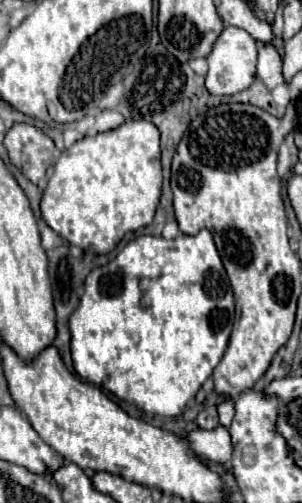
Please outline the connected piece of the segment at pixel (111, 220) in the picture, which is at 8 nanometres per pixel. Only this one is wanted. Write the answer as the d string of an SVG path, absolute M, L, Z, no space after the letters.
M144 119L126 121L118 129L82 137L66 149L54 163L54 173L42 195L44 221L62 235L64 241L96 255L110 253L128 231L138 231L152 223L162 195L162 165L160 165L160 131Z

